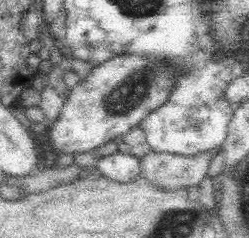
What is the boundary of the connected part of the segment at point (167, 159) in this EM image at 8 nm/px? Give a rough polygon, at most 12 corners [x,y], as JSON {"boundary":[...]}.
{"boundary":[[223,146],[141,157],[144,178],[169,192],[198,187]]}

